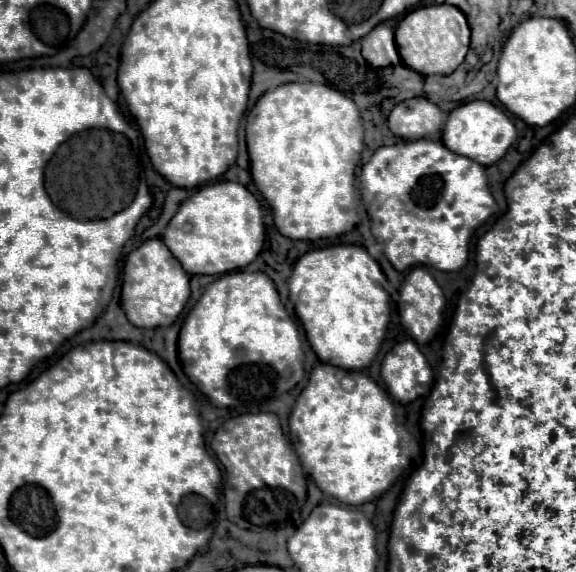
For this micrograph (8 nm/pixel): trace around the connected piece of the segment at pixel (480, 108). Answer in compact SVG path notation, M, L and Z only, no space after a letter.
M472 100L452 110L442 134L442 142L448 150L460 156L468 156L470 160L476 160L482 166L498 162L517 139L517 130L510 122L510 118L500 108L496 108L486 100Z

